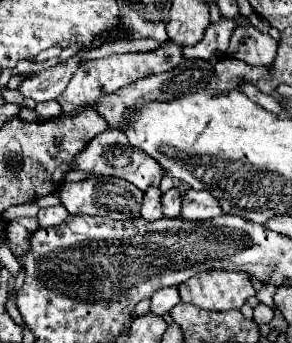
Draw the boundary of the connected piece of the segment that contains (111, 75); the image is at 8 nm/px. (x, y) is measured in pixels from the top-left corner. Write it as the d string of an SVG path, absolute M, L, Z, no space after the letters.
M166 41L158 49L146 51L146 53L144 51L140 51L140 53L118 53L118 55L110 55L110 57L102 57L102 59L84 61L78 67L78 71L74 73L74 77L70 79L66 91L58 97L58 103L62 105L62 111L66 115L74 113L78 107L94 105L94 103L100 101L100 97L106 97L108 93L116 93L118 89L134 83L140 77L170 71L180 61L182 61L182 47L178 43L174 43L174 41Z

